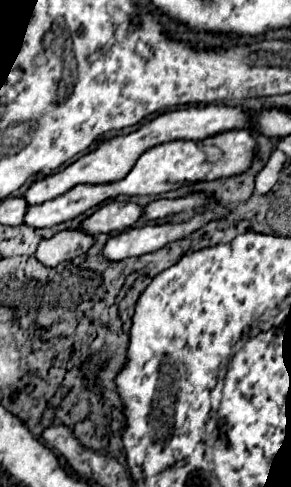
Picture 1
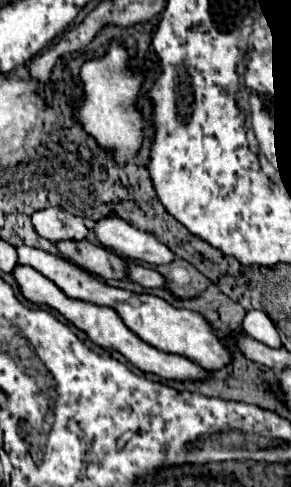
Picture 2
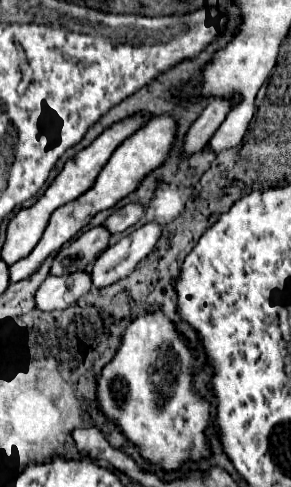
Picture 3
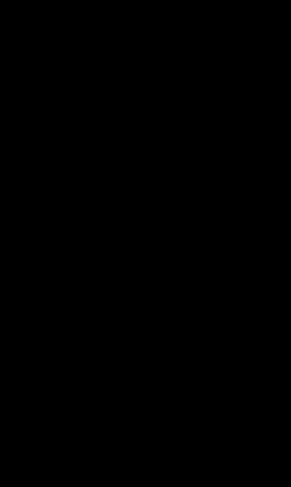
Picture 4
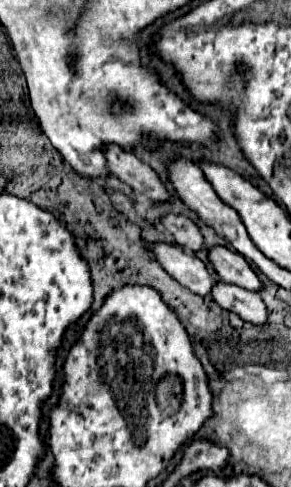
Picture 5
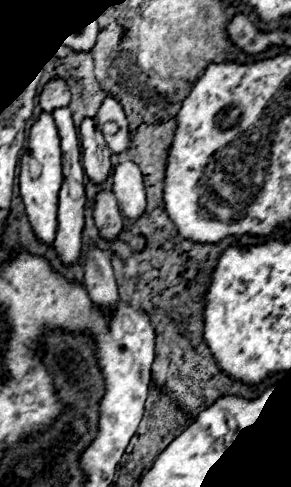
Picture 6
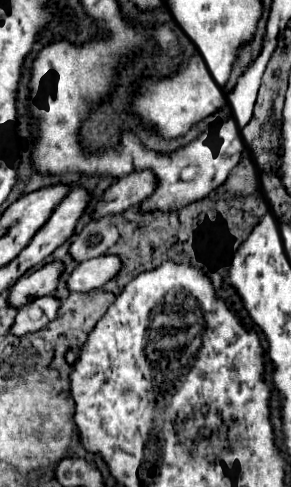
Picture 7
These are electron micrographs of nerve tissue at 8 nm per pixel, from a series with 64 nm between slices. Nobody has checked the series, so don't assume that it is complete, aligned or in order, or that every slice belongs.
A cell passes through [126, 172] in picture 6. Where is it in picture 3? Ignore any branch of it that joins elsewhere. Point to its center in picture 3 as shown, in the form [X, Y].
[114, 264]

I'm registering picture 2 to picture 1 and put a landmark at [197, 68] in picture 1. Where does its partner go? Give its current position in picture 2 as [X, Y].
[178, 424]

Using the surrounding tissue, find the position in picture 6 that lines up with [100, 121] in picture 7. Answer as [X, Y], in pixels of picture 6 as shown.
[27, 296]

